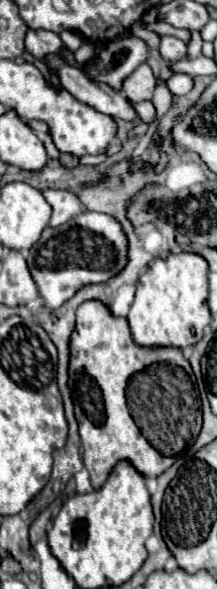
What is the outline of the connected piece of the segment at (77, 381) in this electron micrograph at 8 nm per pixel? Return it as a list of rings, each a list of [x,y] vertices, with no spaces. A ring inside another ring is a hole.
[[[89,301],[77,309],[77,325],[71,335],[69,383],[73,389],[75,417],[83,441],[83,465],[91,475],[91,485],[95,491],[107,481],[111,469],[121,459],[129,461],[145,479],[159,477],[165,469],[169,469],[175,463],[177,455],[181,455],[197,441],[197,435],[201,431],[201,405],[193,383],[191,365],[181,355],[181,349],[145,349],[135,345],[131,339],[127,319],[113,317],[103,303]],[[137,419],[145,419],[145,425],[141,427]]]

